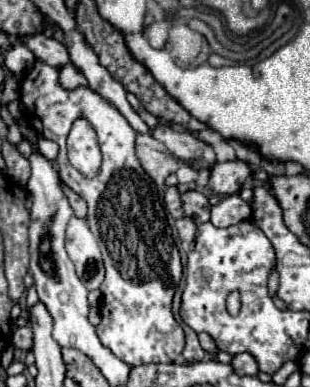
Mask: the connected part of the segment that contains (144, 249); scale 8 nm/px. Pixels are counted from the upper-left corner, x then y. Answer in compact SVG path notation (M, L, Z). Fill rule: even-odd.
M36 61L20 85L20 99L26 107L24 117L36 133L60 145L56 157L60 179L88 203L86 221L100 243L106 267L106 279L100 287L102 323L96 327L96 333L114 355L134 367L144 363L172 363L184 349L184 331L170 311L174 291L182 277L182 263L156 185L134 153L136 131L112 103L90 87L64 89L58 79L58 67ZM80 117L88 119L94 127L102 151L102 167L92 179L80 177L80 173L70 167L66 155L68 133L72 123Z

